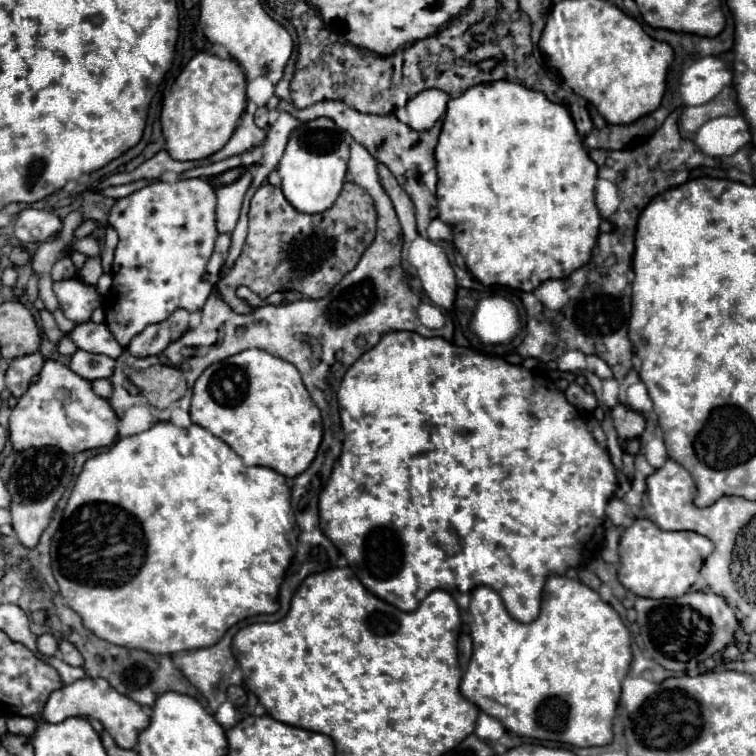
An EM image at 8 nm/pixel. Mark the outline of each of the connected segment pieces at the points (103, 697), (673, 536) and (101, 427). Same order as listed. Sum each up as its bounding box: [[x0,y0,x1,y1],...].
[[40,677,150,749],[618,519,712,599],[10,359,120,455]]

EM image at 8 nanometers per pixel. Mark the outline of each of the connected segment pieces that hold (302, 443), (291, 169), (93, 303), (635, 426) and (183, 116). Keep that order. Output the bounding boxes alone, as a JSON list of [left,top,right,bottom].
[[190,349,324,477],[278,117,350,213],[54,277,102,323],[612,405,646,439],[160,51,246,161]]

